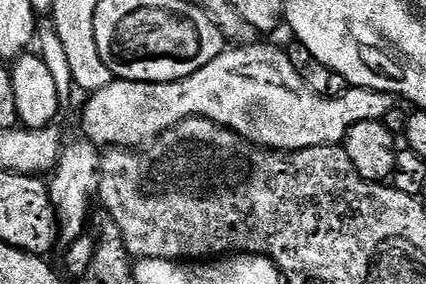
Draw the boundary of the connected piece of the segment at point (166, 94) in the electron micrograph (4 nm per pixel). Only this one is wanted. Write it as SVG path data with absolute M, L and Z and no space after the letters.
M238 44L233 48L223 50L220 56L216 56L216 60L212 60L208 64L204 64L204 68L200 68L196 72L192 72L192 76L181 78L175 82L124 82L115 80L109 82L104 88L93 91L89 95L90 98L86 102L86 107L82 110L82 130L87 139L93 142L99 148L142 148L147 144L159 138L165 130L171 130L176 124L180 124L189 118L207 118L221 126L227 126L233 134L239 134L246 141L254 143L256 146L263 147L267 150L277 150L285 152L287 150L303 150L304 148L312 148L313 146L337 146L345 143L346 133L356 124L361 122L380 122L387 115L388 111L396 106L396 99L393 94L385 94L384 92L376 92L375 90L365 90L359 86L348 88L339 98L325 98L316 92L312 92L304 84L304 80L300 76L300 72L296 72L296 68L292 68L290 57L281 49L277 50L274 46L258 46L259 44Z

